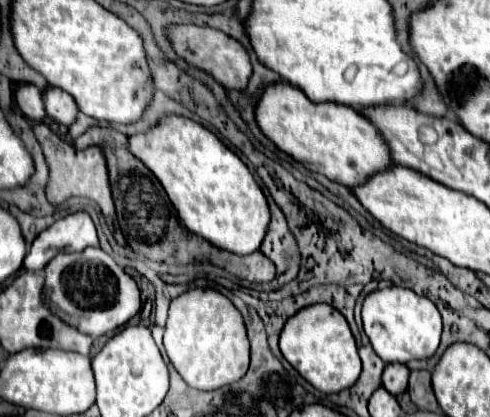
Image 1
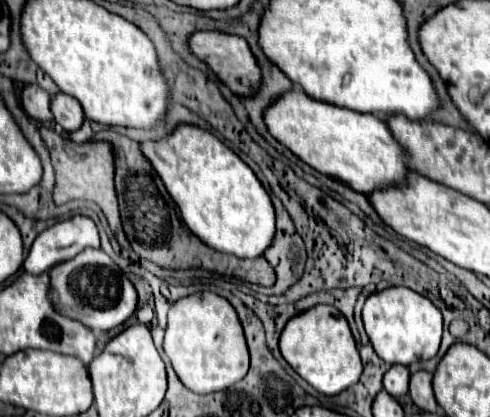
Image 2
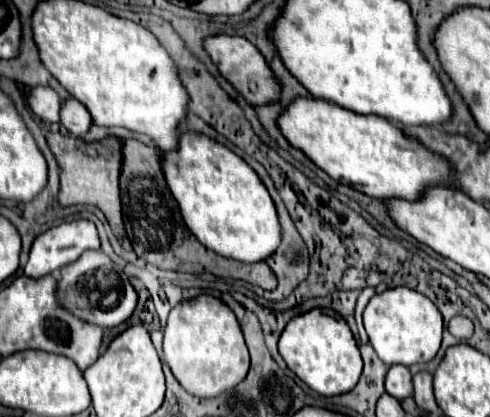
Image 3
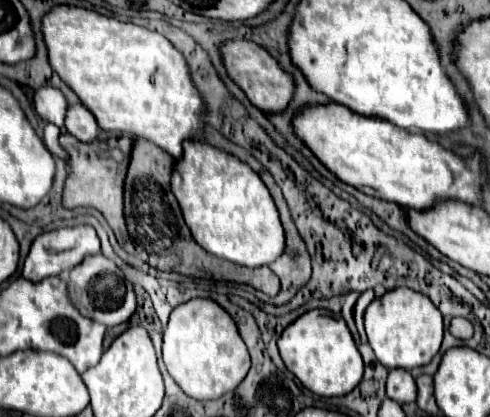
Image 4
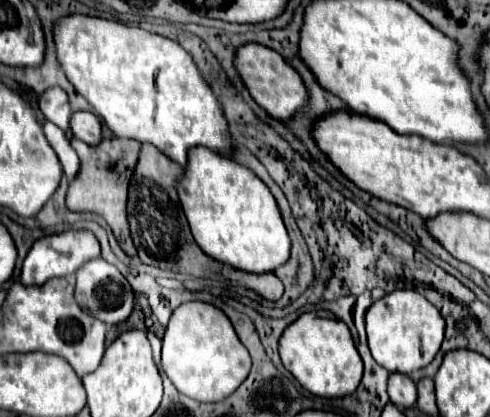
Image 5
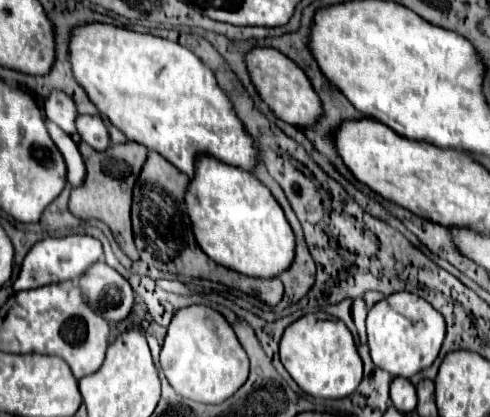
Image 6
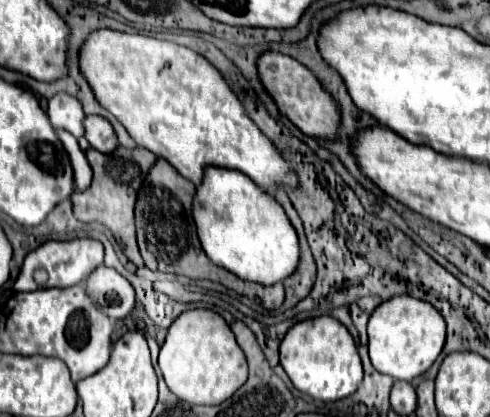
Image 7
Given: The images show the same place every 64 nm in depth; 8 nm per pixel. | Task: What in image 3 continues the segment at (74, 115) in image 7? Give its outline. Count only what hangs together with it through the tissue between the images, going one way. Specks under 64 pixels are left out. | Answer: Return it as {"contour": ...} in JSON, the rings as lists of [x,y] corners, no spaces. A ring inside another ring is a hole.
{"contour":[[[32,88],[28,94],[30,110],[44,122],[58,122],[60,120],[60,96],[52,88]]]}

